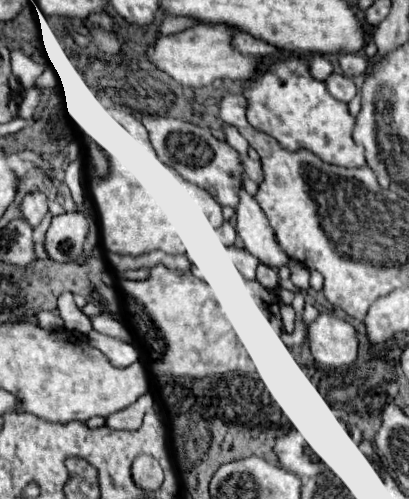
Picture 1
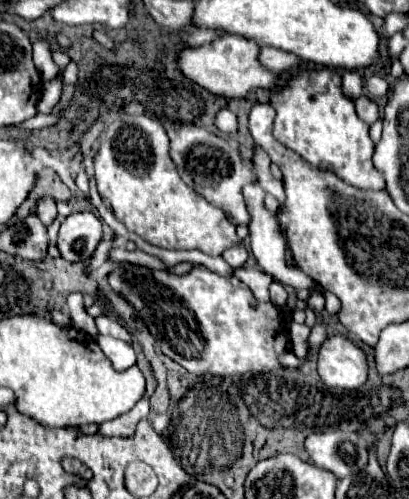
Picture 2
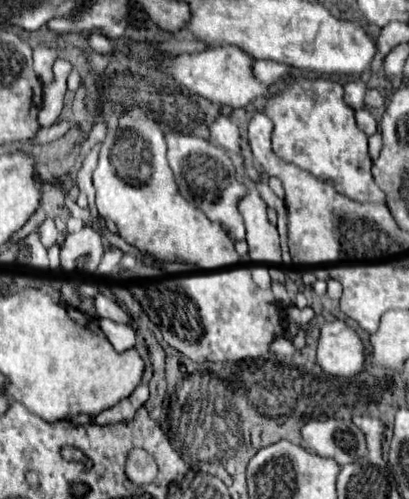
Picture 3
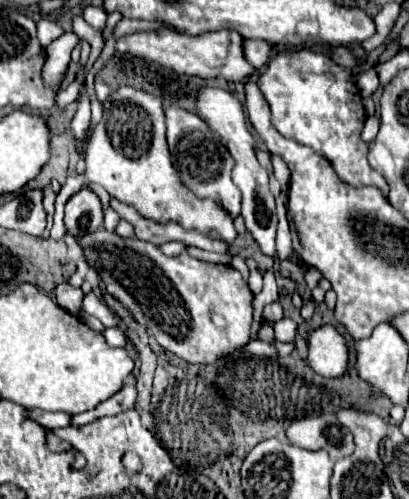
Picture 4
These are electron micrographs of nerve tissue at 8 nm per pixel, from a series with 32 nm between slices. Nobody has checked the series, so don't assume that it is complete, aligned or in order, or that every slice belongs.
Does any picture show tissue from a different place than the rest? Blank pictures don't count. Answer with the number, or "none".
none

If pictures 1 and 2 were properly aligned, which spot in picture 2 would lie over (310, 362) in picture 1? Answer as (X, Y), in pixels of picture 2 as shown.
(319, 384)

